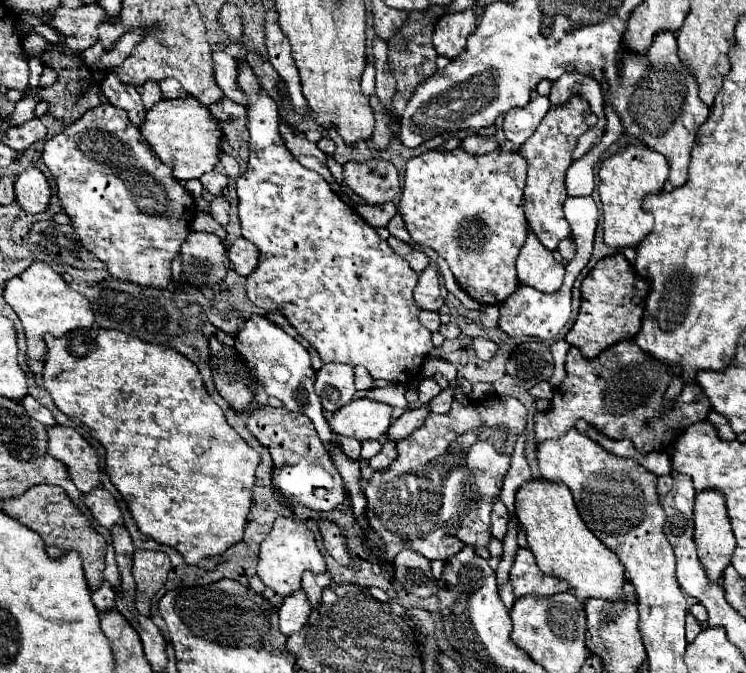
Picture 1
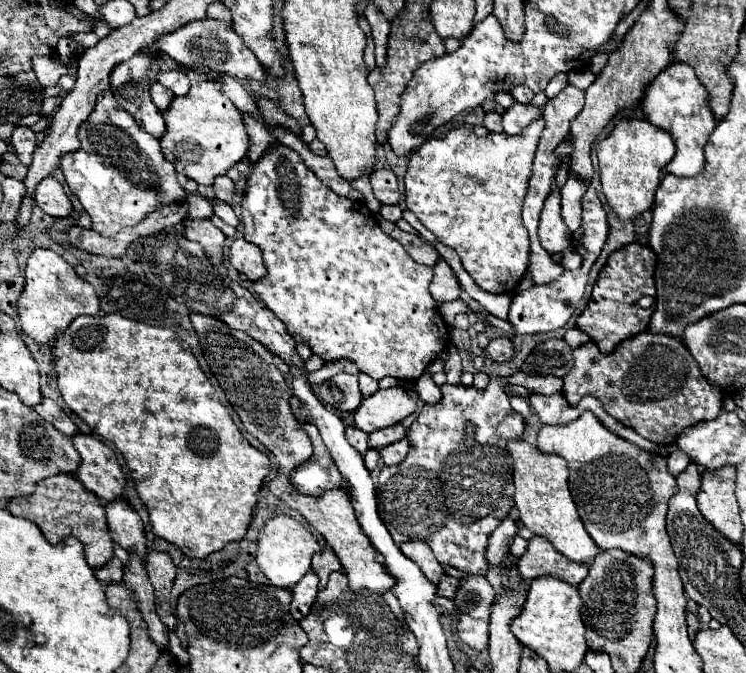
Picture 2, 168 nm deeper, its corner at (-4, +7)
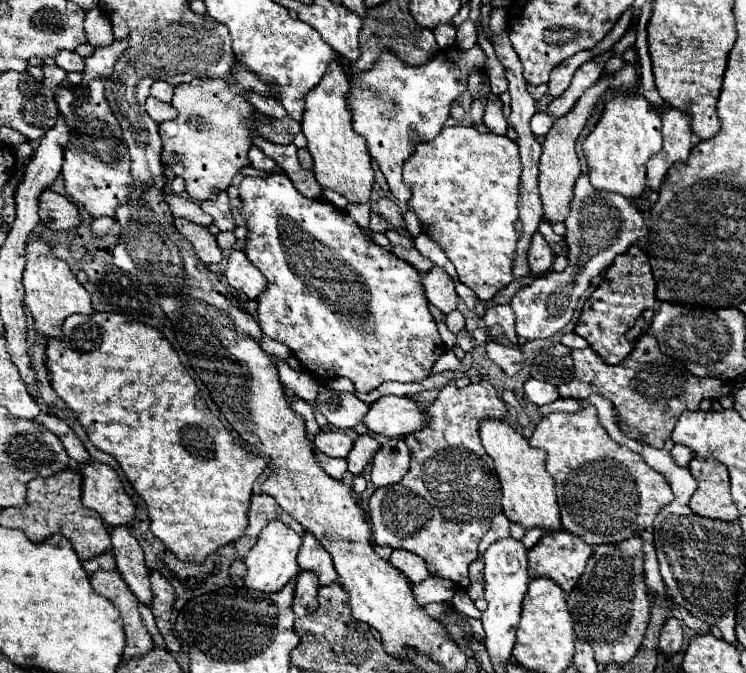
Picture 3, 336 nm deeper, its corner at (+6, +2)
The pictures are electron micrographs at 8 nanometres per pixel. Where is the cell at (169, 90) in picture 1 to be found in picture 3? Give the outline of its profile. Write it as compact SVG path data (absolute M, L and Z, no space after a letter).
M156 80L156 82L152 84L152 88L150 88L150 94L152 94L154 98L162 100L162 102L170 102L170 100L172 100L172 90L174 90L172 84L168 84L168 82L164 82L164 80Z

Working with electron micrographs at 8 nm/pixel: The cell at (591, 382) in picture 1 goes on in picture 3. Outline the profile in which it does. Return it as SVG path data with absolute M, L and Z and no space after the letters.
M642 334L634 350L616 366L610 366L600 360L592 348L572 350L574 360L574 378L570 384L558 388L562 398L584 400L592 394L600 394L614 404L618 428L634 440L640 440L652 448L662 448L670 438L674 424L680 414L686 410L698 410L704 398L720 398L730 392L730 386L718 378L698 378L672 356L664 354L658 348L658 342L652 334Z

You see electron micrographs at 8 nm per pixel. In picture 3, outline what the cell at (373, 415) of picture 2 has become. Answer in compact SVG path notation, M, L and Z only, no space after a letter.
M382 396L370 406L362 422L374 434L396 438L420 430L420 426L426 424L426 416L424 408L418 406L412 398Z

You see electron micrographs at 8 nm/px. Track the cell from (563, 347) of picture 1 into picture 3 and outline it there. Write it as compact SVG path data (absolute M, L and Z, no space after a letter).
M570 332L570 334L562 334L560 342L562 342L564 346L568 346L568 348L586 348L586 346L588 346L588 342L586 342L582 336L574 334L574 332Z

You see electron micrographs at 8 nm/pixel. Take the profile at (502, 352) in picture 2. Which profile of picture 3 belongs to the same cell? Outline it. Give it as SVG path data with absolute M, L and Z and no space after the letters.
M490 340L486 344L486 354L488 358L498 364L508 376L514 376L522 368L522 352L516 346L504 346L500 342Z

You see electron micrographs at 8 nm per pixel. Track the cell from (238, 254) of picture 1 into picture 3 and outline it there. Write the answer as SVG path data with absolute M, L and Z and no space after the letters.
M232 250L224 276L234 290L246 294L250 300L256 300L266 288L264 274L246 258L242 250Z

